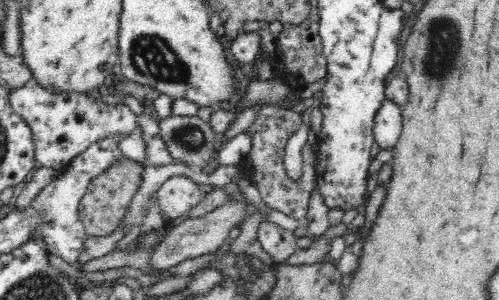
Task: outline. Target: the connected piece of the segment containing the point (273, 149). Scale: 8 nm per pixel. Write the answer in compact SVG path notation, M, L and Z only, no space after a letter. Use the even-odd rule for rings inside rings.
M262 106L257 112L255 121L244 130L244 134L252 137L250 151L241 160L238 167L243 175L249 177L260 196L266 209L276 209L290 225L303 224L307 211L309 210L309 199L311 193L316 189L315 165L317 154L312 152L310 146L305 145L301 151L302 173L298 180L288 175L284 165L285 147L292 133L298 130L307 121L307 115L292 113L289 109L276 108L275 106Z

